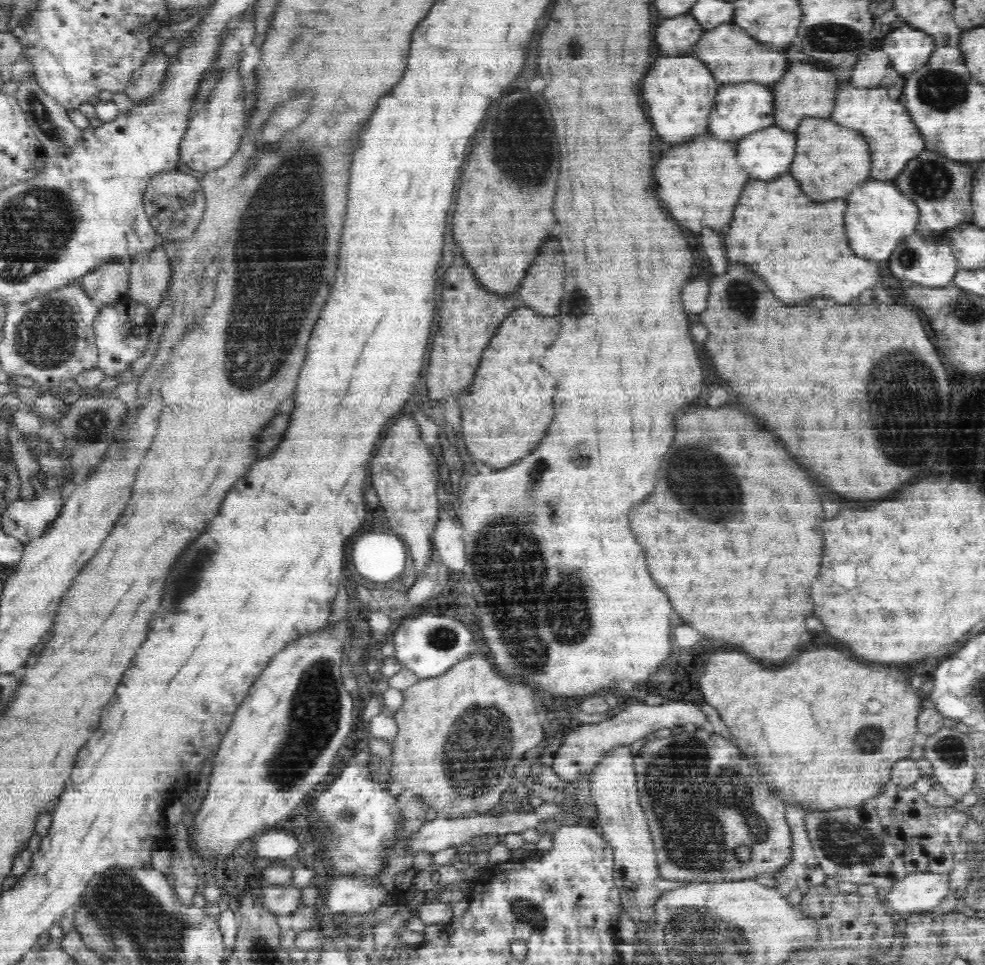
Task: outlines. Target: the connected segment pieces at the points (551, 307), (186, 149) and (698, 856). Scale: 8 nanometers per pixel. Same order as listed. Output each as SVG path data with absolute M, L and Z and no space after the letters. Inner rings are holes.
M550 238L540 246L536 262L528 268L518 294L524 304L538 314L556 316L564 294L564 260L556 238Z
M238 66L226 68L222 78L218 76L216 86L209 92L208 98L192 114L188 130L179 144L179 155L182 164L206 175L210 170L222 167L240 148L240 138L244 132L244 104L242 104L242 80Z
M697 728L695 732L682 731L679 734L670 735L663 739L656 739L655 741L648 741L640 748L640 752L633 756L633 765L636 771L637 791L639 796L640 807L648 818L648 826L652 832L652 840L654 840L654 848L656 848L657 862L660 862L659 873L660 876L666 880L674 880L674 882L722 882L722 880L742 880L754 879L758 874L772 874L778 873L780 869L786 868L790 864L792 846L791 827L788 826L787 816L785 812L785 804L782 797L770 790L768 784L762 784L761 776L754 770L748 768L750 762L742 760L736 744L731 743L712 732L709 734L702 728ZM736 846L752 847L752 860L748 864L738 862L733 855Z

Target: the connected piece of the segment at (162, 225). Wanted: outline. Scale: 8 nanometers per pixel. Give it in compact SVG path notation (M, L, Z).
M179 170L162 171L155 175L146 187L143 205L153 229L164 240L174 241L180 238L188 239L194 234L206 210L206 196L201 182Z

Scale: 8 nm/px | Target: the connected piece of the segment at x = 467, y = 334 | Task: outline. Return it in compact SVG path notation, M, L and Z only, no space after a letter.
M456 260L448 270L446 270L446 274L444 274L444 292L442 292L442 306L440 306L438 313L438 323L439 329L434 336L434 340L432 340L432 352L430 352L430 361L428 362L428 368L426 368L426 376L423 378L426 381L428 396L432 396L434 400L432 402L426 403L434 403L440 404L440 400L444 400L446 396L462 396L462 394L466 394L466 388L468 388L468 384L470 384L470 380L472 380L472 376L474 376L474 372L476 372L476 368L478 368L478 362L480 362L480 356L482 356L482 352L484 352L484 348L488 346L488 342L490 342L490 338L494 336L494 332L496 332L496 328L502 324L502 320L504 318L508 318L508 314L510 314L510 310L514 310L516 308L516 296L512 294L512 298L496 298L496 294L488 294L478 282L476 282L476 278L472 278L472 270L468 270L468 264L464 262L464 260Z

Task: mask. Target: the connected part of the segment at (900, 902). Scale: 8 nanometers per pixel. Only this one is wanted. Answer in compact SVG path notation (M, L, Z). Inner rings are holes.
M920 872L902 878L902 880L895 882L889 890L886 890L885 898L888 910L891 913L902 915L903 918L914 912L931 912L945 896L953 893L949 890L948 876L949 873Z

